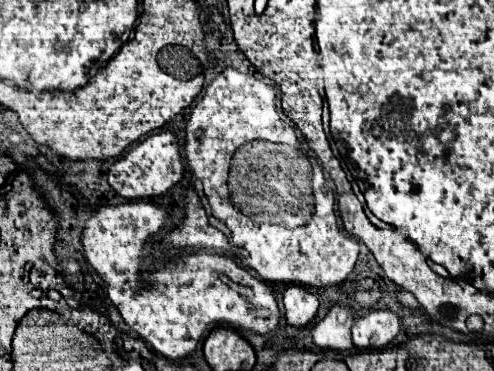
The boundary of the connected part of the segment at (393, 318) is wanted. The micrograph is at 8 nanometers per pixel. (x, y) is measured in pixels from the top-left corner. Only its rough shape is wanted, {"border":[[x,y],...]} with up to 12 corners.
{"border":[[372,310],[352,326],[358,350],[380,350],[400,332],[398,316]]}

